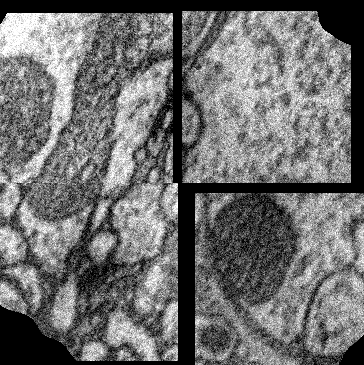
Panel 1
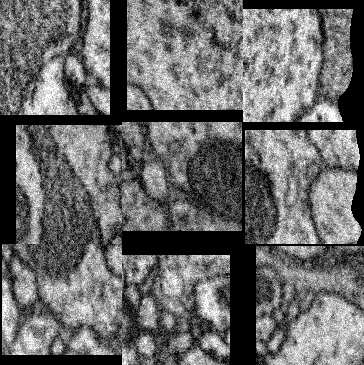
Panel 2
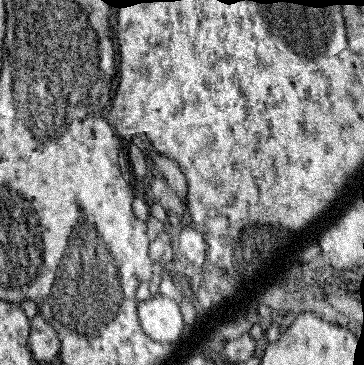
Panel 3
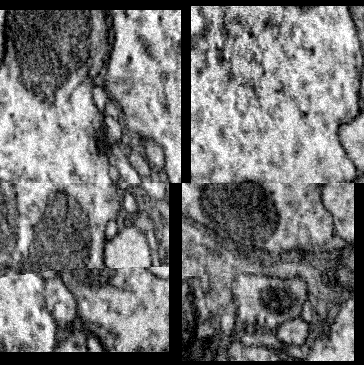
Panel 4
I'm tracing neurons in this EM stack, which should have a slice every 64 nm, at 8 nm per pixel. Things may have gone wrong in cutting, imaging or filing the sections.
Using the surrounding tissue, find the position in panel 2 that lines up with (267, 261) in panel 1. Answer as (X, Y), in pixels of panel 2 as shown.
(255, 200)

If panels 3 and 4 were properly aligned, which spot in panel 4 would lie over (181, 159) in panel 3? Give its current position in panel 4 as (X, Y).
(156, 128)

